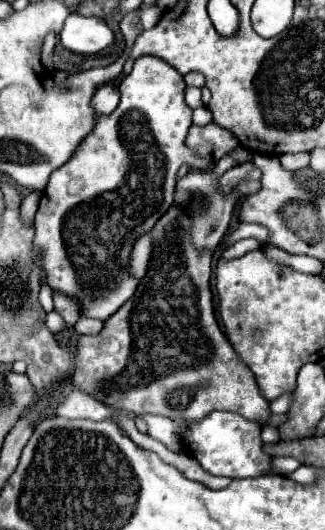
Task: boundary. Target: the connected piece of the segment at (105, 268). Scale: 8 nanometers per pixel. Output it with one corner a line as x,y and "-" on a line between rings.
140,56
134,68
120,82
122,100
118,108
104,116
98,114
90,136
82,140
78,152
58,170
50,174
48,186
42,192
36,212
36,234
32,250
42,260
46,282
54,292
70,296
80,306
80,316
106,320
116,312
136,290
138,278
130,272
130,254
134,240
152,230
156,220
172,206
176,172
182,164
191,168
207,170
210,160
194,156
186,148
184,138
192,124
192,108
184,102
184,78
160,62
154,56

